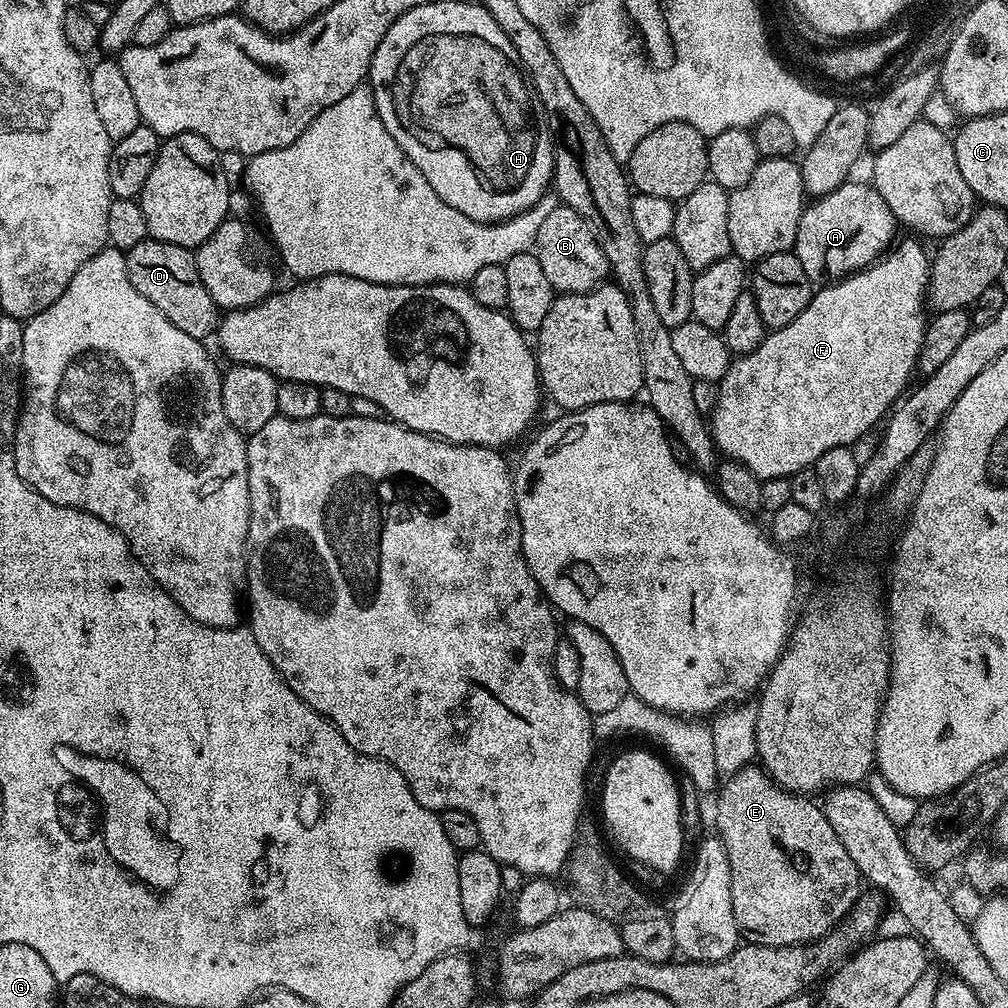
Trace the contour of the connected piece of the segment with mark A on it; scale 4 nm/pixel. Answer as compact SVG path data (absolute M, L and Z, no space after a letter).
M852 183L839 184L830 194L813 199L805 207L802 218L798 222L794 251L798 262L802 262L802 270L806 270L806 274L813 282L835 282L844 279L845 276L851 276L853 272L859 272L860 269L881 259L897 239L898 225L890 206L882 202L882 194L878 194L878 190L872 187L871 183Z

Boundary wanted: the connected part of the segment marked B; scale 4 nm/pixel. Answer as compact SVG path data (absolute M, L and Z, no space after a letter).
M558 206L538 226L534 251L550 286L557 293L588 292L609 279L608 259L602 246L596 241L591 224L576 213L573 208Z

